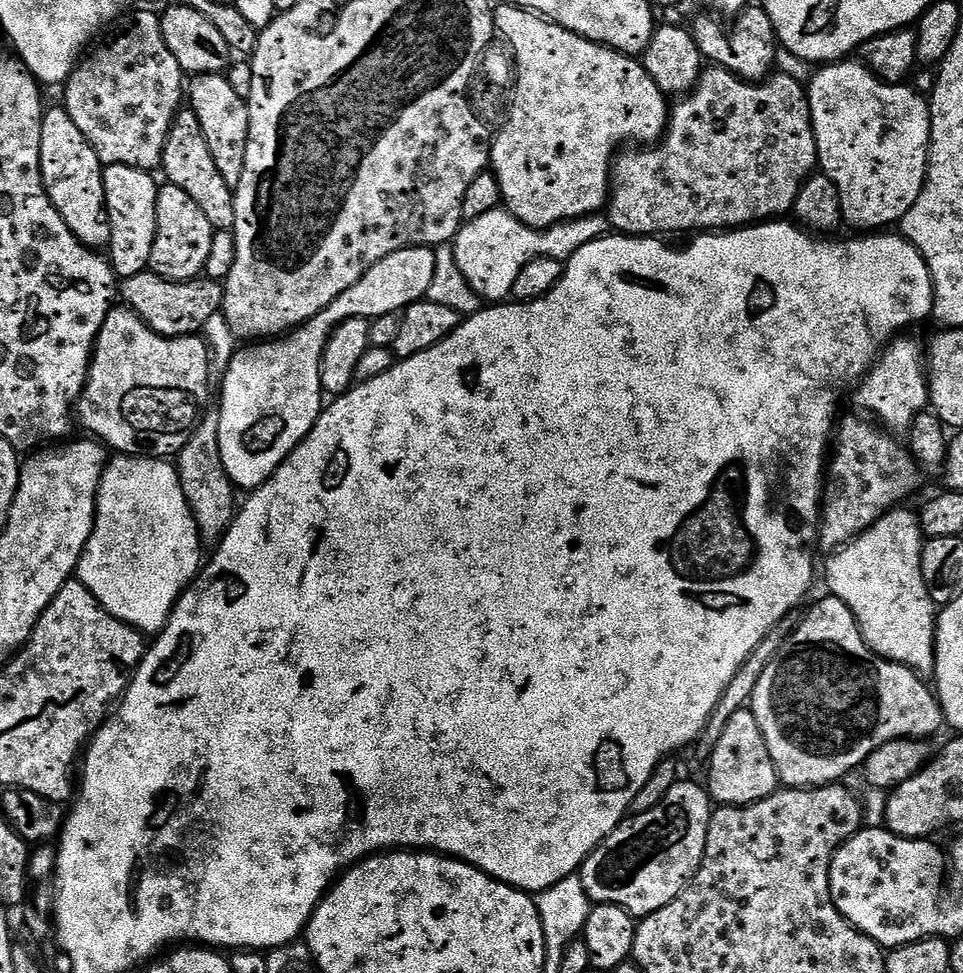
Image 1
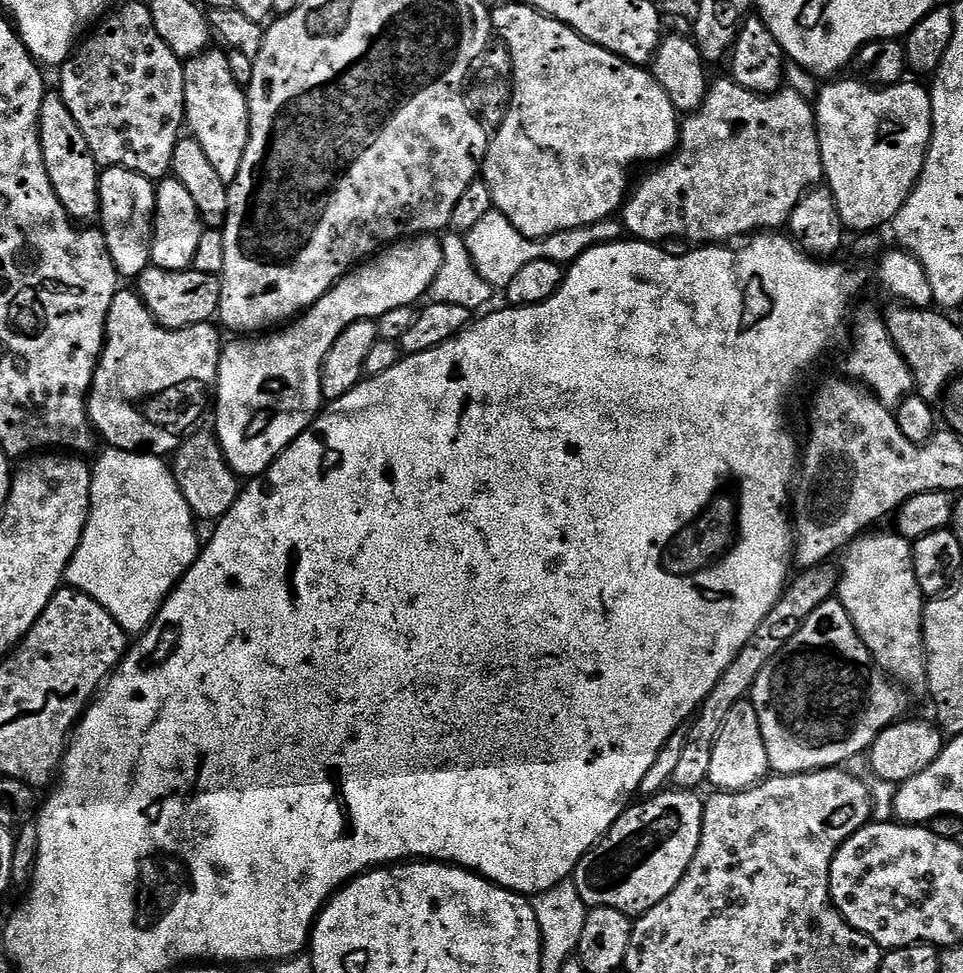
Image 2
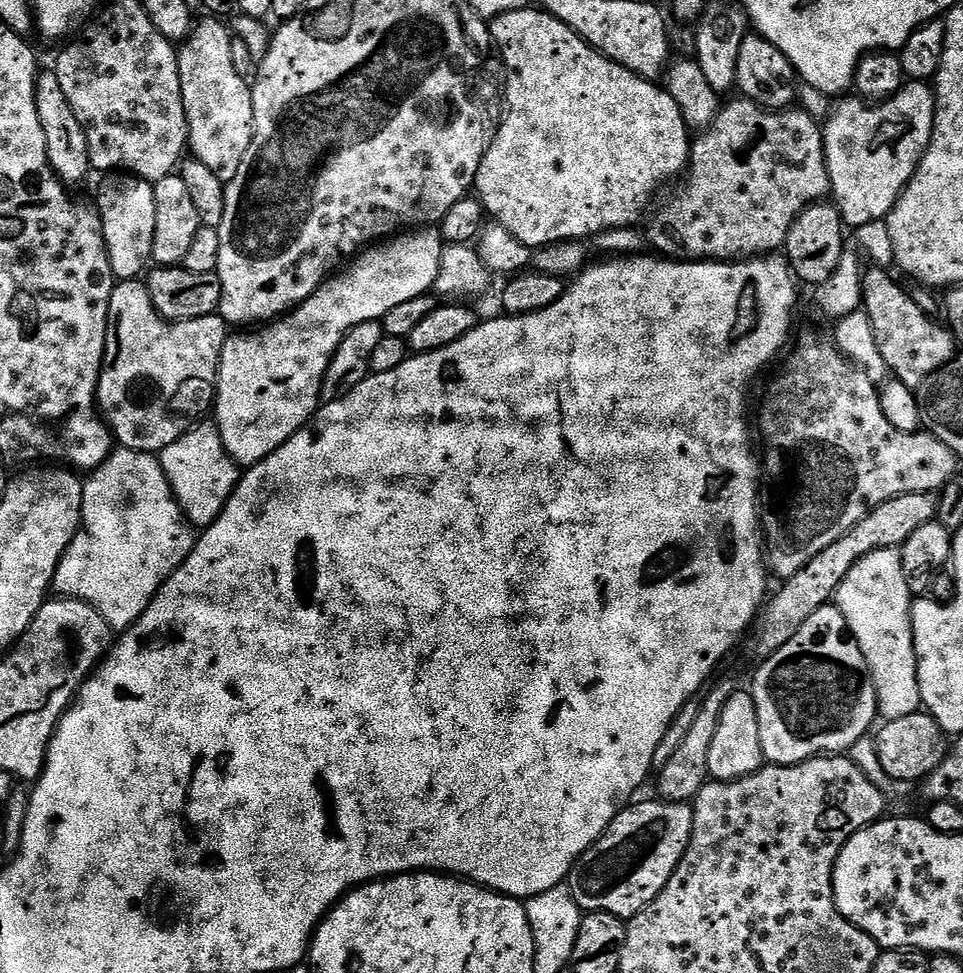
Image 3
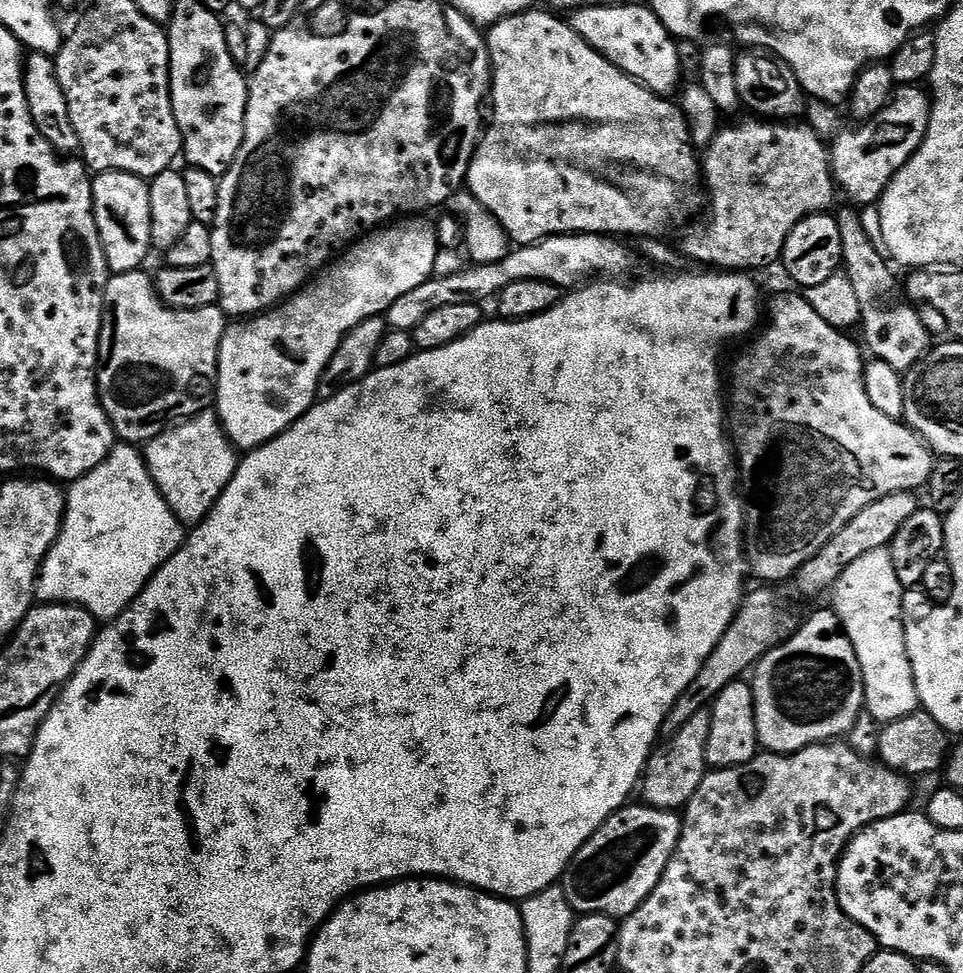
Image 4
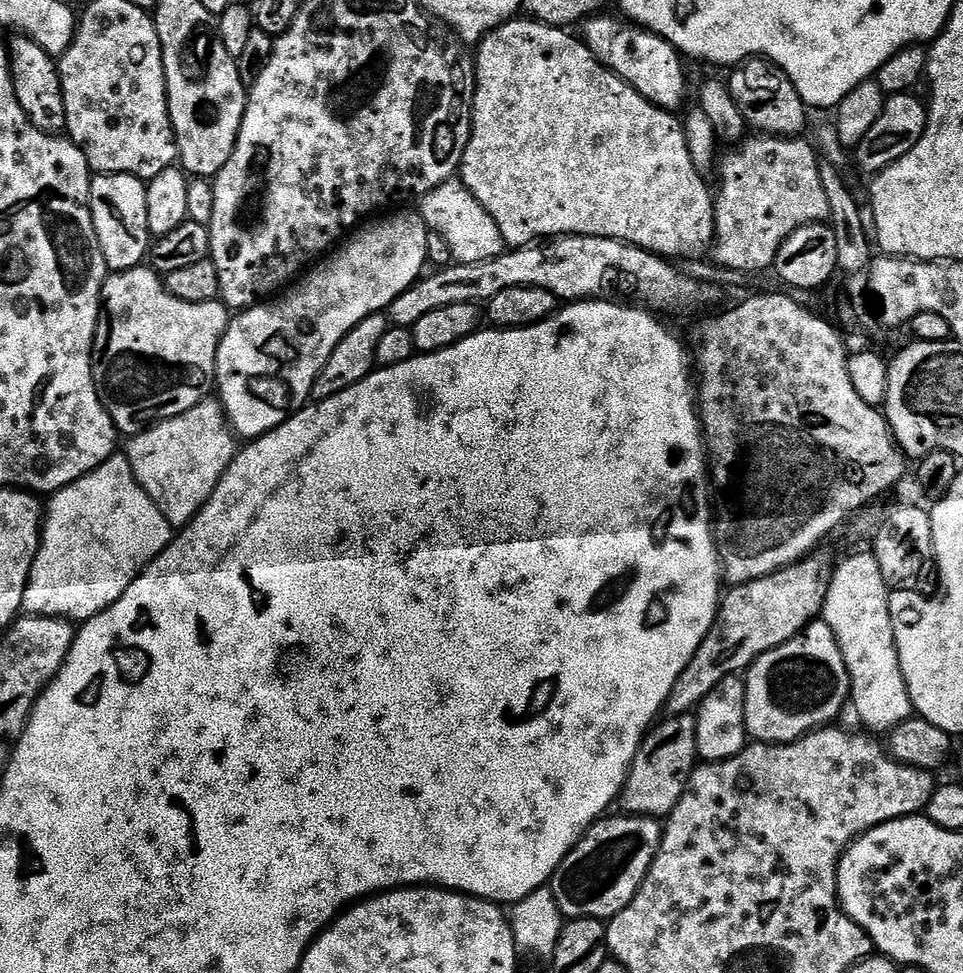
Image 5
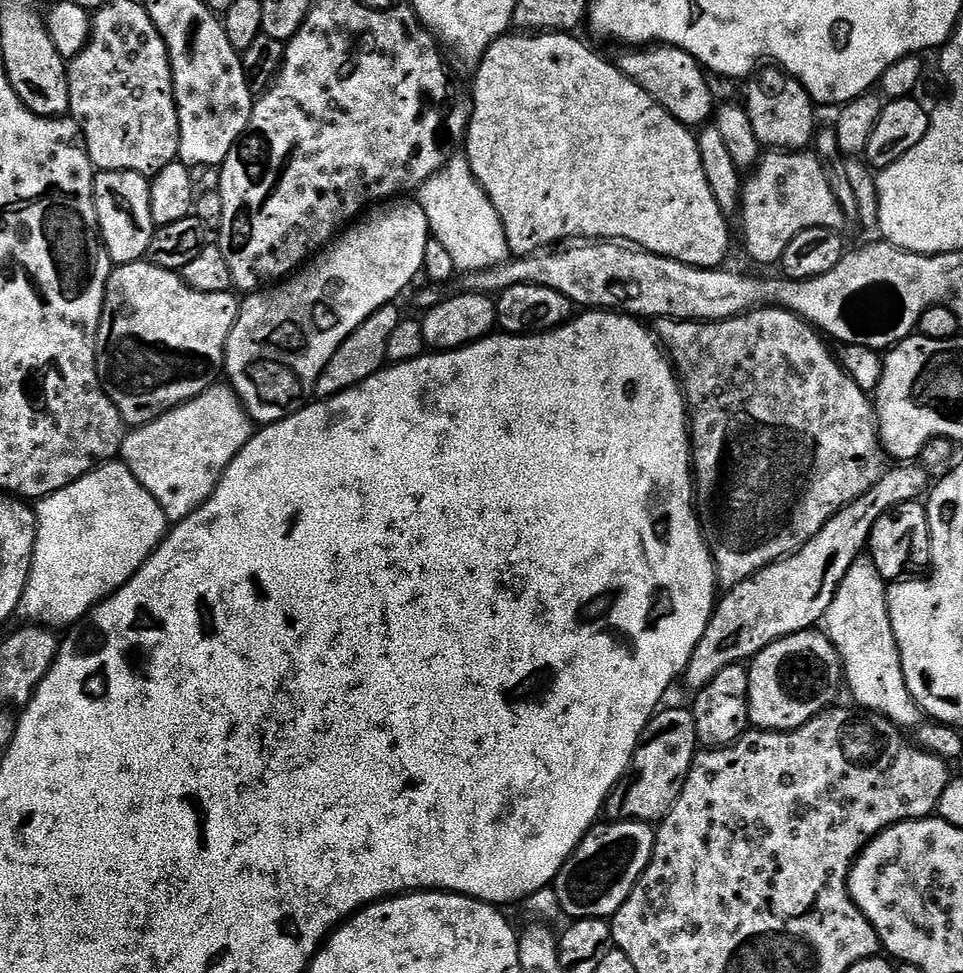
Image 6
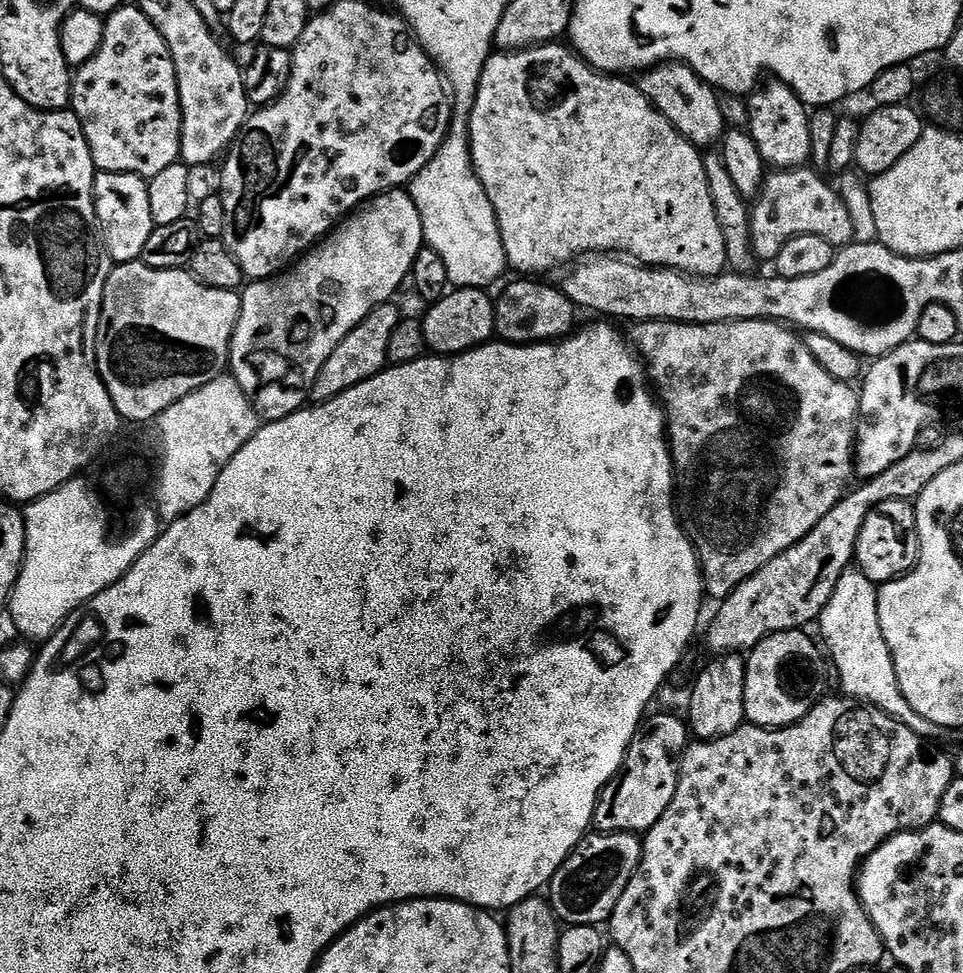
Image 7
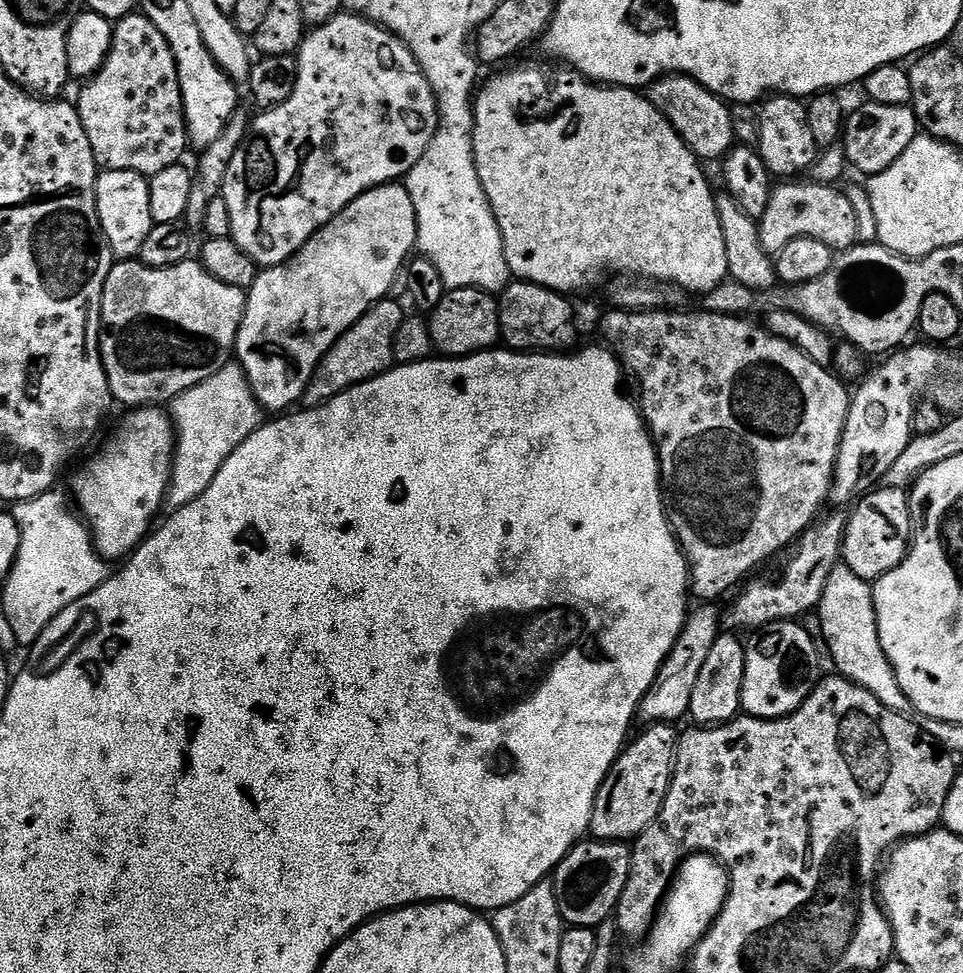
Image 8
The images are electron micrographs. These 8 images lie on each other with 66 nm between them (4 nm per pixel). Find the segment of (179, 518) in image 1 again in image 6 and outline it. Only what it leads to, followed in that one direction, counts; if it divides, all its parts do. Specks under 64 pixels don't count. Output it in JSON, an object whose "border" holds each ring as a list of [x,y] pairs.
{"border":[[[105,462],[91,468],[82,478],[70,482],[70,486],[45,496],[34,511],[36,545],[18,612],[28,619],[25,621],[49,630],[61,630],[75,620],[83,621],[97,604],[119,590],[151,558],[170,528],[158,502],[154,502],[122,462]]]}

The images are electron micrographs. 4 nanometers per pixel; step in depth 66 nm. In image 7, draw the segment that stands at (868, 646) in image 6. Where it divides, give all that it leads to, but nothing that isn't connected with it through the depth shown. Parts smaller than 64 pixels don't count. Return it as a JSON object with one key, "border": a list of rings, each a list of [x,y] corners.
{"border":[[[844,572],[838,578],[838,584],[834,586],[834,592],[830,594],[830,600],[826,602],[820,615],[819,639],[830,657],[831,667],[834,672],[836,667],[836,672],[840,675],[840,684],[844,687],[841,688],[843,695],[853,696],[855,700],[880,708],[887,716],[893,716],[898,722],[910,726],[910,730],[914,730],[919,736],[936,738],[932,736],[941,735],[942,729],[915,712],[898,686],[892,652],[886,646],[886,638],[878,620],[877,591],[877,585],[866,579],[863,572]]]}

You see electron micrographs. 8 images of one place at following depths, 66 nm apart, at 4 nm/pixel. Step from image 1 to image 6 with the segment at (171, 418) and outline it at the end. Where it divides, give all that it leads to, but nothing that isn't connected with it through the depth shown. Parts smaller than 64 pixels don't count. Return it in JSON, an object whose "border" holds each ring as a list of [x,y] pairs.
{"border":[[[136,260],[133,264],[113,267],[104,287],[104,309],[100,315],[100,325],[96,331],[96,373],[100,379],[100,387],[104,389],[104,393],[108,395],[110,402],[118,410],[125,425],[139,426],[154,422],[162,414],[174,410],[179,404],[185,404],[217,383],[216,371],[218,373],[221,371],[224,362],[224,347],[228,345],[228,335],[232,333],[236,316],[240,312],[240,304],[235,298],[237,299],[231,291],[195,292],[180,279],[175,271],[160,269],[144,260]]]}

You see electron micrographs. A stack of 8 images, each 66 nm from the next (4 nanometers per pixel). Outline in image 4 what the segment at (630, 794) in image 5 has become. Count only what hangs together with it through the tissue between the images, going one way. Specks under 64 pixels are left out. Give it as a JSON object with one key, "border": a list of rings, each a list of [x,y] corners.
{"border":[[[701,710],[667,741],[668,745],[657,747],[648,758],[648,766],[642,777],[645,805],[665,810],[680,810],[688,805],[690,798],[698,790],[702,778],[709,771],[710,765],[706,754],[706,742],[710,734],[711,711]]]}

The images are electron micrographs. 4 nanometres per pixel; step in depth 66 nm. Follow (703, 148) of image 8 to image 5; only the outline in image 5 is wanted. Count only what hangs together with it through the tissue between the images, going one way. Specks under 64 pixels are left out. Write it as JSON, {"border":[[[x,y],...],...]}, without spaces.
{"border":[[[596,14],[583,21],[582,39],[588,45],[588,49],[605,68],[612,69],[630,87],[638,90],[638,94],[645,96],[651,104],[676,110],[684,100],[683,62],[685,61],[678,49],[669,40],[662,39],[654,32],[633,26],[623,19],[615,20],[612,16],[604,15]]]}

